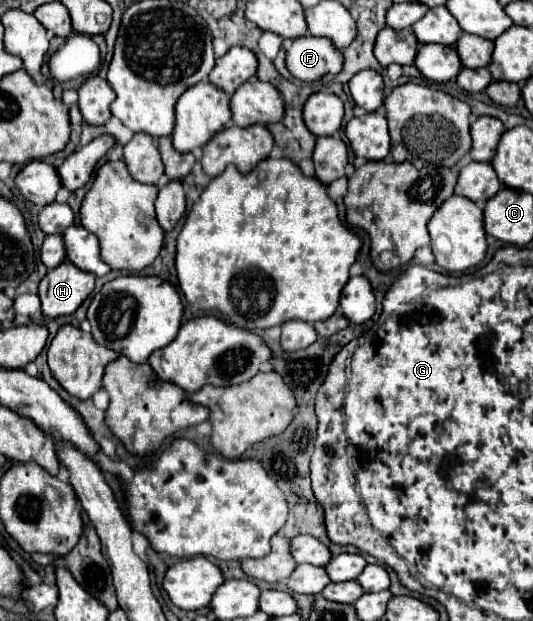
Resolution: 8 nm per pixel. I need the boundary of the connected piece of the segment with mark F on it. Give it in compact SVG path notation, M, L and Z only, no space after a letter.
M302 36L286 50L286 66L302 82L314 82L342 70L342 52L330 38Z

